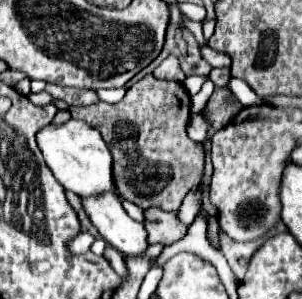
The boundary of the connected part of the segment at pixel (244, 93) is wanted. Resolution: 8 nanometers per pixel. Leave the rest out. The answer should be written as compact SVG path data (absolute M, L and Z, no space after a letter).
M231 77L225 87L229 89L229 93L231 93L243 107L247 107L247 105L261 105L263 103L261 97L255 95L255 91L253 91L243 79Z

